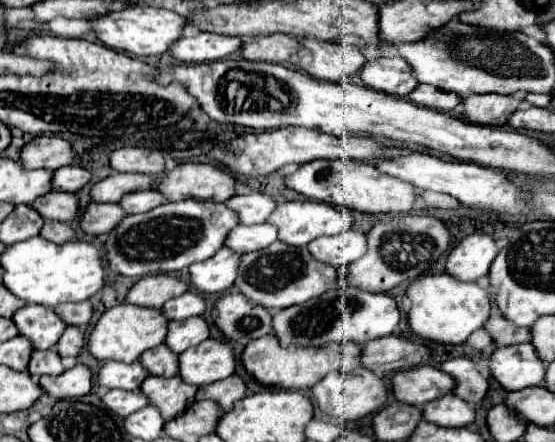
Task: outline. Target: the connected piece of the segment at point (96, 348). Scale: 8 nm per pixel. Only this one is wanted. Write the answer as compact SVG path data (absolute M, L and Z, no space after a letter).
M120 304L110 310L106 310L100 320L96 322L96 328L90 334L88 346L90 354L98 360L120 360L120 362L134 362L142 356L144 350L156 348L158 344L164 344L168 336L168 318L162 308L146 308L136 304Z

